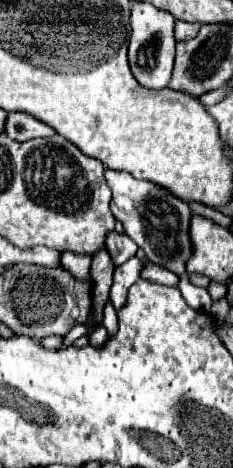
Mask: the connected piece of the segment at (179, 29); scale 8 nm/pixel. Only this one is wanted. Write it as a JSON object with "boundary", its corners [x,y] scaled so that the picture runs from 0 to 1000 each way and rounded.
{"boundary":[[[755,45],[755,53],[747,53],[747,79],[764,88],[807,88],[807,83],[824,83],[824,79],[850,75],[850,62],[858,62],[858,49]]]}

